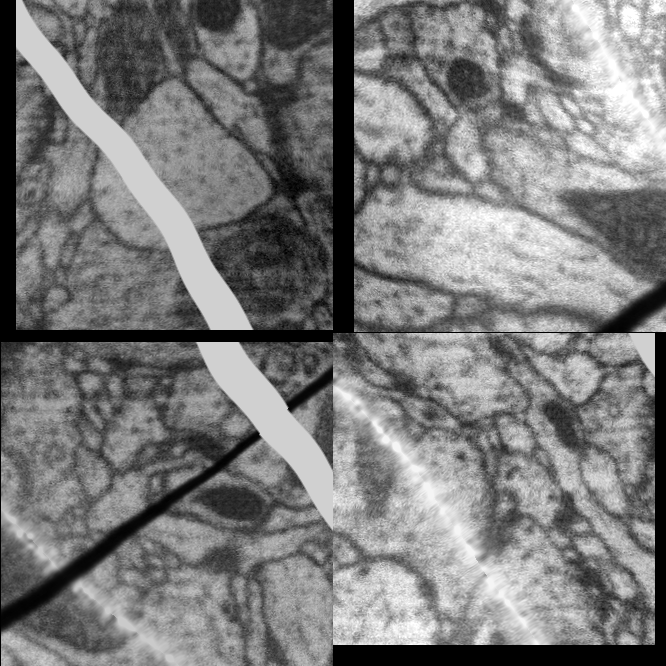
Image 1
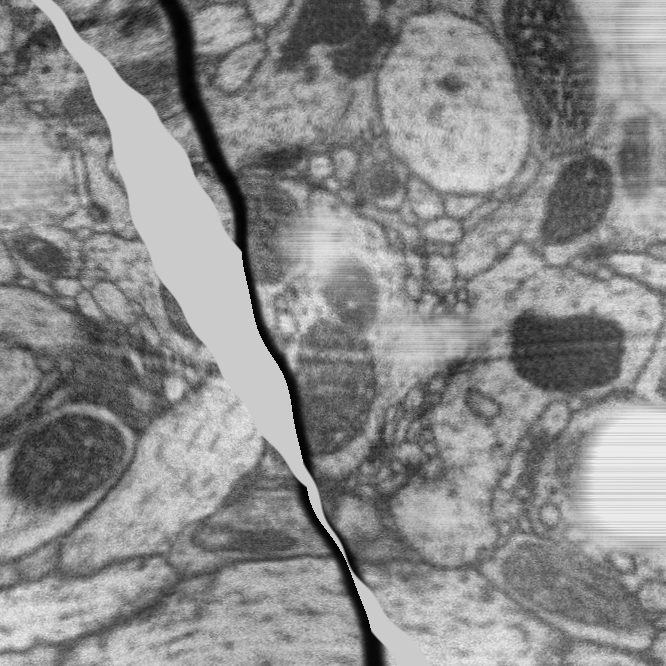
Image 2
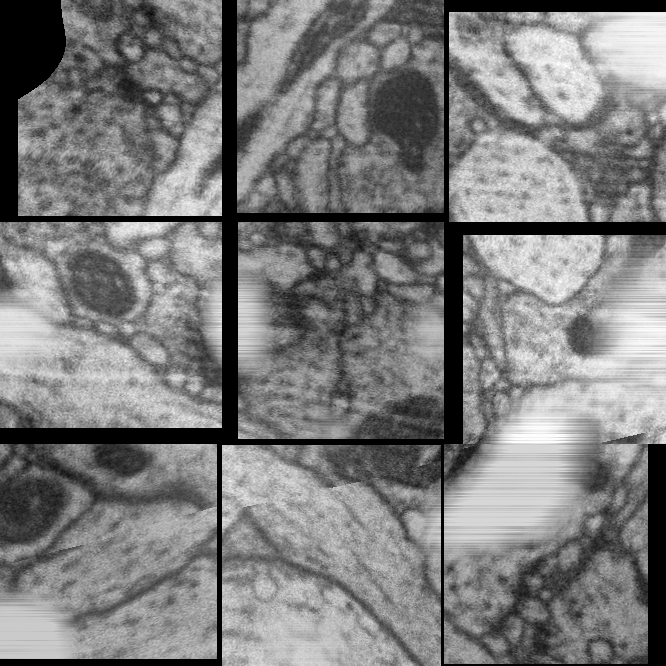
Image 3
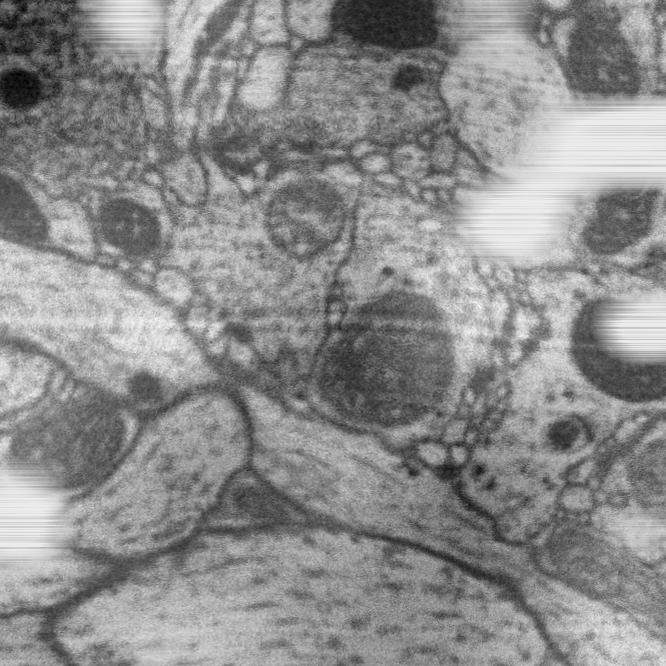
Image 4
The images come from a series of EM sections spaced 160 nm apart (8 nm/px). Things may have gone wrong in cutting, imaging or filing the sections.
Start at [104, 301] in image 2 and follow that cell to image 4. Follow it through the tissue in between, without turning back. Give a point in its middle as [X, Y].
[169, 282]

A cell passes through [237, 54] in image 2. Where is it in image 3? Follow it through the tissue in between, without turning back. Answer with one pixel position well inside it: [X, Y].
[310, 172]

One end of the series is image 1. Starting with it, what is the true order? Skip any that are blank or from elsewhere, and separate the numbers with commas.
1, 3, 4, 2

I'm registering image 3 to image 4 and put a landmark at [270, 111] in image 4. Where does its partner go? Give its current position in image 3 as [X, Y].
[304, 189]

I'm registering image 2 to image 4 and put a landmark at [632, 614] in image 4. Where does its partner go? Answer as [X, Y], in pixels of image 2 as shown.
[623, 646]

